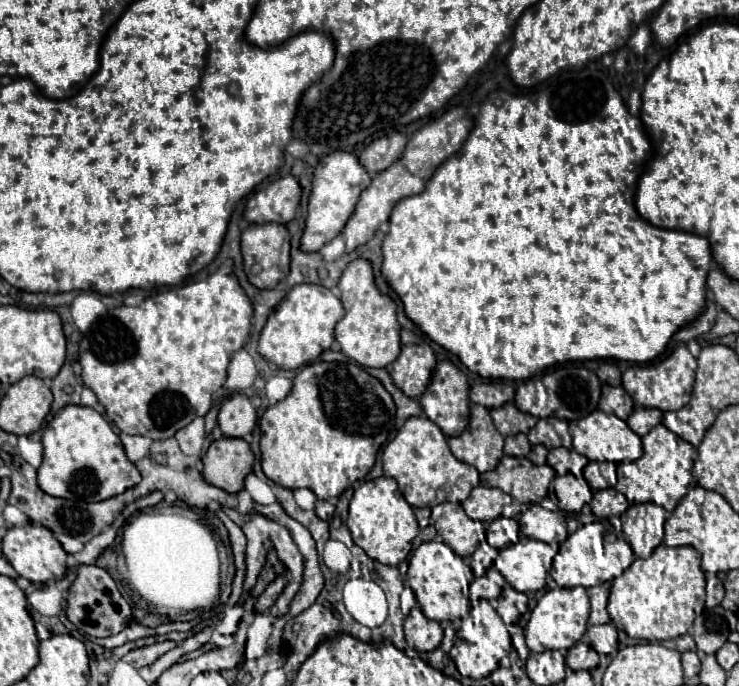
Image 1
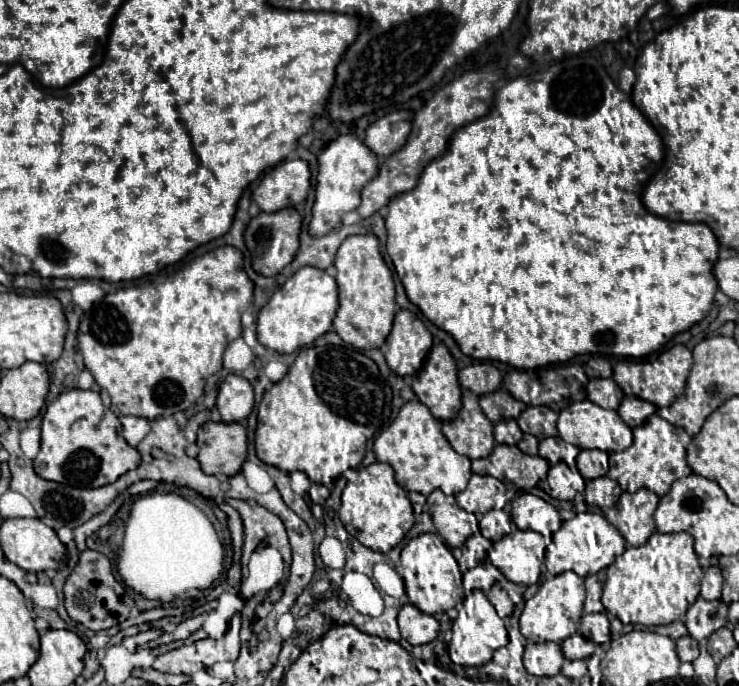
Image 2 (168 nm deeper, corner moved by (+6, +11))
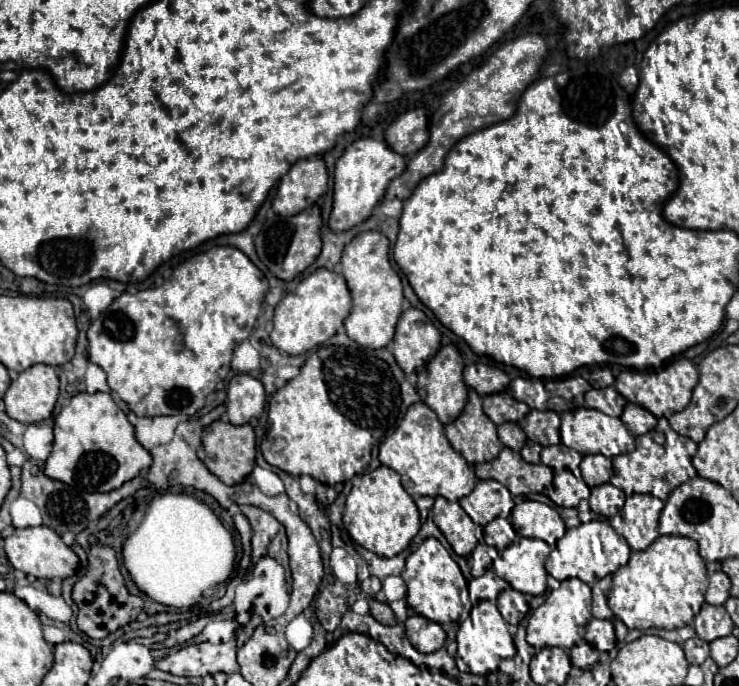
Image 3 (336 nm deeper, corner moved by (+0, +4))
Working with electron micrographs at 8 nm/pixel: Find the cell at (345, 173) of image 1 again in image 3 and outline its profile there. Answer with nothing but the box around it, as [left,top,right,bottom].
[329,137,405,231]

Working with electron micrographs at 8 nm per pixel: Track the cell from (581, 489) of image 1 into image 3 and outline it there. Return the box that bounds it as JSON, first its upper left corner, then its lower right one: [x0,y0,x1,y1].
[549,471,589,507]

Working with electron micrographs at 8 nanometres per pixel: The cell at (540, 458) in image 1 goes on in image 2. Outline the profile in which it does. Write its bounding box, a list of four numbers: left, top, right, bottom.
[517,434,539,456]

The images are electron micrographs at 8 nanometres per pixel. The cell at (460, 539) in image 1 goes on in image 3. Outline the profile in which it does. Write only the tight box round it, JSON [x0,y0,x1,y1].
[433,497,484,557]

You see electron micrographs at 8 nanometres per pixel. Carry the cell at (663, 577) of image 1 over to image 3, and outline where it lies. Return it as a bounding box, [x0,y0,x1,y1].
[609,535,709,629]

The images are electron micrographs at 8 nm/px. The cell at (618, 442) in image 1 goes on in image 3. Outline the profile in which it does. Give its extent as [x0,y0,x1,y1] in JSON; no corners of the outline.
[561,407,635,457]

